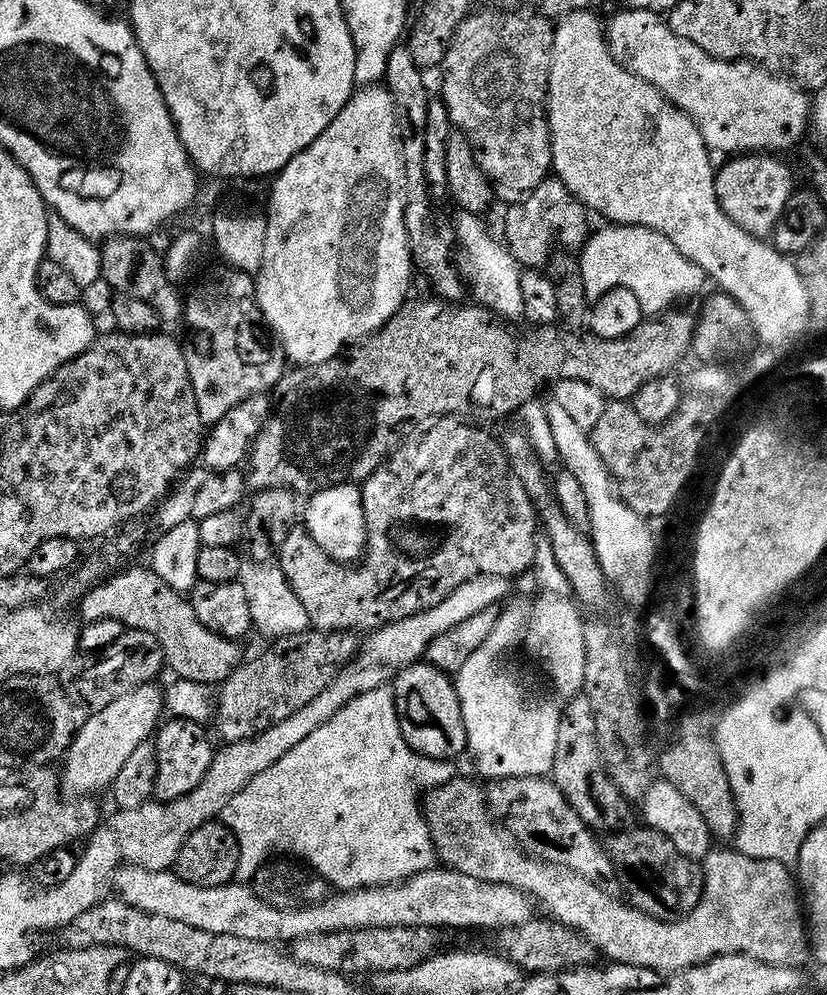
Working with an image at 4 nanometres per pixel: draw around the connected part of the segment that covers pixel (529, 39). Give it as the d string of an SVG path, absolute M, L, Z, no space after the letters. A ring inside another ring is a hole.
M480 10L469 16L465 20L464 25L457 30L455 38L452 39L452 45L448 47L448 53L442 65L442 73L444 72L444 93L442 93L442 99L448 107L453 129L464 133L468 137L468 141L472 143L472 148L476 152L478 166L492 183L495 199L508 206L517 204L520 200L524 200L531 195L552 172L552 131L548 125L548 83L550 82L550 70L552 69L556 29L553 21L547 16L535 14L519 16L518 13L519 11L516 10Z

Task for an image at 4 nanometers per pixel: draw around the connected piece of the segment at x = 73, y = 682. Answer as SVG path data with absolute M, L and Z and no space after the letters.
M129 630L125 631L122 638L118 638L118 642L114 642L114 646L110 646L105 652L99 653L95 658L85 660L88 660L85 664L77 663L71 671L65 670L59 673L58 679L64 685L64 692L73 705L80 710L88 708L87 711L89 713L106 710L106 706L110 706L110 702L118 702L118 698L126 698L126 694L138 690L142 685L153 683L157 679L155 676L160 671L164 672L166 668L163 648L158 640L154 638L154 635Z

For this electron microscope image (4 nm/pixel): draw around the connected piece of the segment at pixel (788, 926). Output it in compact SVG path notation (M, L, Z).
M454 778L423 797L422 811L428 822L439 863L470 878L481 880L483 884L505 884L537 901L540 899L548 907L547 915L555 923L564 924L579 932L597 953L605 952L609 961L630 964L637 970L649 968L652 972L664 972L663 974L683 972L685 968L694 968L716 956L749 956L779 968L799 969L800 964L809 963L810 945L802 904L798 899L798 884L793 873L779 860L755 860L744 856L739 850L713 850L702 861L704 897L700 899L700 905L688 916L675 922L654 920L627 903L607 896L600 884L592 884L575 872L569 872L567 868L549 866L525 855L494 823L488 811L485 789L479 788L475 784L477 781L472 780Z

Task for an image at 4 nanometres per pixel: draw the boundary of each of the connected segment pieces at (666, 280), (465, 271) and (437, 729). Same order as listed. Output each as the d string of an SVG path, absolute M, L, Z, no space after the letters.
M604 227L608 228L591 233L578 256L583 286L586 287L589 301L601 300L615 288L625 288L638 298L645 314L656 318L675 309L672 307L679 300L694 295L706 284L704 271L687 260L672 245L670 238L649 228Z
M460 212L457 217L454 236L458 241L458 251L454 256L454 264L461 280L476 295L475 303L505 321L520 320L524 316L525 304L520 285L521 266L507 247L488 231L481 217L469 212Z
M421 662L402 670L394 681L395 704L394 715L400 723L400 733L417 754L429 756L431 760L456 762L460 755L467 753L466 726L455 683L434 665Z

